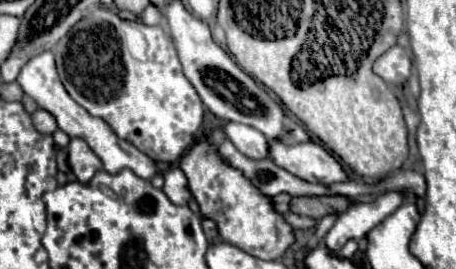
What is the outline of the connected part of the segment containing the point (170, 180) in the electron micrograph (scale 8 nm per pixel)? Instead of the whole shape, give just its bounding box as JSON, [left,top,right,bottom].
[163,168,191,204]

